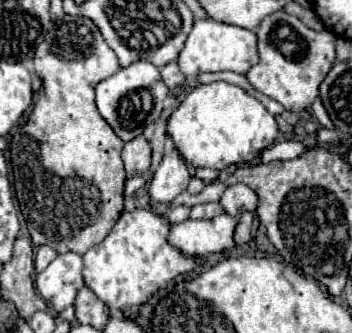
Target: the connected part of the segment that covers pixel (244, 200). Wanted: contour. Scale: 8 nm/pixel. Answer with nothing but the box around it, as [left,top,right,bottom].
[219,185,257,215]

